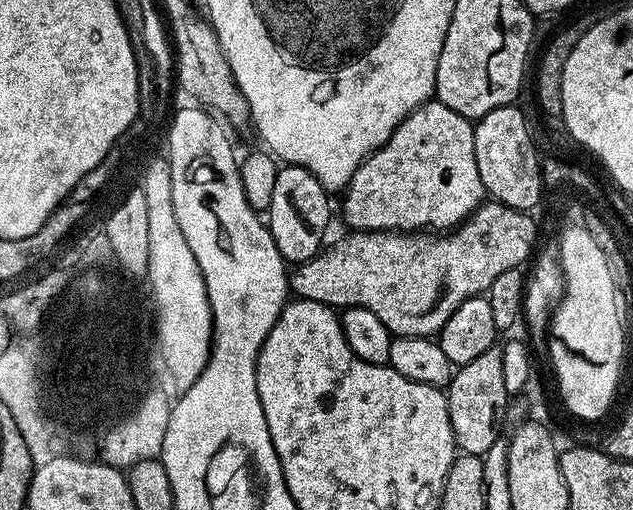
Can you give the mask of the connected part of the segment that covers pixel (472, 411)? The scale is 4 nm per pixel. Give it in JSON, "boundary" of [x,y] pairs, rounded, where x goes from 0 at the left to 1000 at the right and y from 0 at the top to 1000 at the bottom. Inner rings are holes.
{"boundary":[[[779,678],[768,694],[755,694],[749,710],[725,716],[705,763],[711,827],[725,876],[739,890],[768,888],[793,855],[790,829],[798,829],[806,798],[806,771],[793,741],[793,680]]]}

